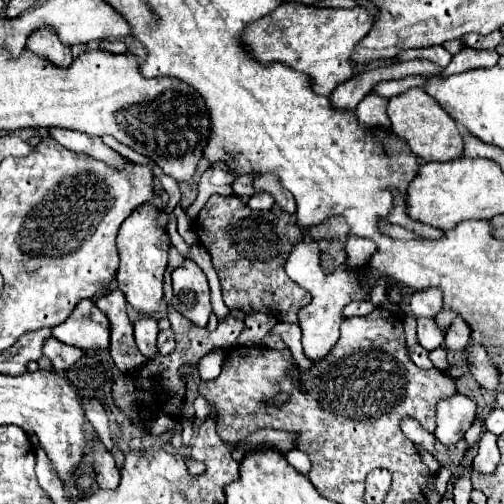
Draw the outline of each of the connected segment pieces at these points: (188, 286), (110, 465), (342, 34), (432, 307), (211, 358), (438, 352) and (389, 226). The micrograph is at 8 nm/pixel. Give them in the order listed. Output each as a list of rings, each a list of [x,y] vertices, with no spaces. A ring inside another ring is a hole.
[[[190,259],[172,271],[172,307],[198,327],[206,327],[212,313],[210,289],[204,271]]]
[[[94,435],[94,471],[96,483],[100,489],[116,489],[120,481],[120,473],[116,469],[114,457],[104,449],[98,435]]]
[[[286,1],[276,7],[270,15],[250,23],[244,29],[242,45],[260,63],[284,63],[294,71],[310,77],[312,91],[318,95],[330,95],[336,85],[352,77],[354,63],[350,55],[356,43],[370,31],[374,17],[366,7],[352,9],[316,9],[304,3]]]
[[[430,287],[430,289],[424,289],[424,291],[416,291],[412,295],[412,301],[410,301],[410,307],[412,307],[412,313],[416,317],[436,317],[442,309],[442,291],[436,289],[436,287]]]
[[[214,349],[208,355],[204,355],[204,359],[200,359],[200,363],[198,363],[200,379],[204,379],[204,381],[216,379],[220,375],[222,361],[224,361],[224,349]]]
[[[437,348],[429,354],[434,367],[441,371],[445,371],[449,367],[446,356],[447,353],[442,348]]]
[[[379,220],[378,228],[381,233],[395,239],[425,239],[423,236],[417,235],[413,231],[409,231],[400,225],[390,223],[388,220]]]

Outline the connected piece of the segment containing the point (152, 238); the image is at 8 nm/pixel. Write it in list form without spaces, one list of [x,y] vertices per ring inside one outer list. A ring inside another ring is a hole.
[[[146,203],[140,205],[120,227],[116,237],[116,247],[120,253],[120,269],[116,275],[118,289],[124,293],[126,301],[142,315],[154,315],[162,299],[162,277],[168,265],[170,237],[166,229],[158,223],[160,209]]]

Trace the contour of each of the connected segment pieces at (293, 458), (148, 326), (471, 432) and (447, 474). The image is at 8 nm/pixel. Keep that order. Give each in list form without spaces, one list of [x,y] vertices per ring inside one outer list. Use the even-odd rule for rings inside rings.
[[[294,449],[294,451],[288,451],[286,453],[286,457],[288,457],[288,463],[290,465],[294,465],[300,473],[308,473],[310,471],[310,459],[308,459],[308,455],[306,453],[302,453],[302,451],[298,451],[298,449]]]
[[[142,317],[134,323],[134,337],[140,353],[146,359],[154,359],[156,351],[156,337],[158,337],[158,321],[154,317]]]
[[[475,419],[471,428],[465,433],[464,439],[467,443],[467,449],[472,447],[479,440],[482,433],[482,422]]]
[[[443,467],[435,477],[435,490],[443,496],[447,491],[447,484],[452,479],[453,474],[450,470]]]

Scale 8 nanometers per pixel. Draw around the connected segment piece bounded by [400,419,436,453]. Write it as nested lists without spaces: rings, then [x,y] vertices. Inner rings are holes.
[[[404,419],[400,421],[400,429],[404,431],[404,435],[412,441],[412,443],[418,443],[418,445],[424,445],[430,453],[434,453],[434,433],[430,431],[424,431],[424,427],[416,421],[416,419]]]

